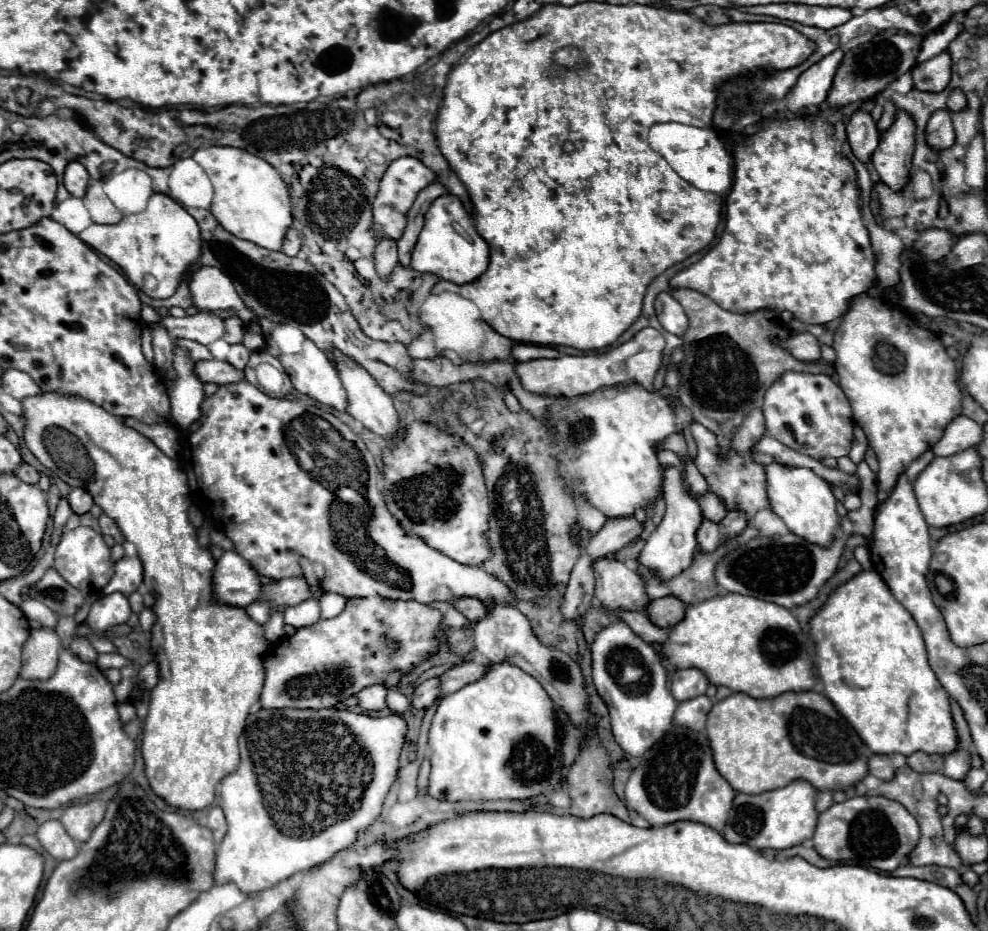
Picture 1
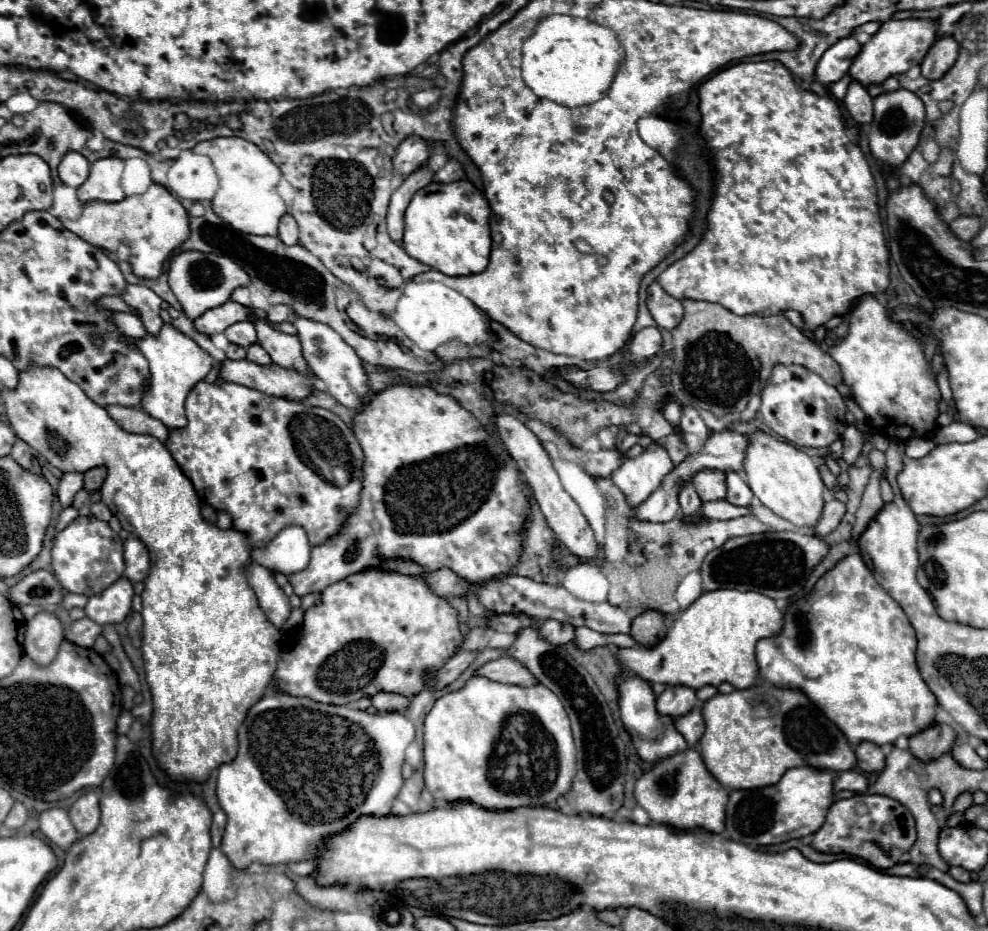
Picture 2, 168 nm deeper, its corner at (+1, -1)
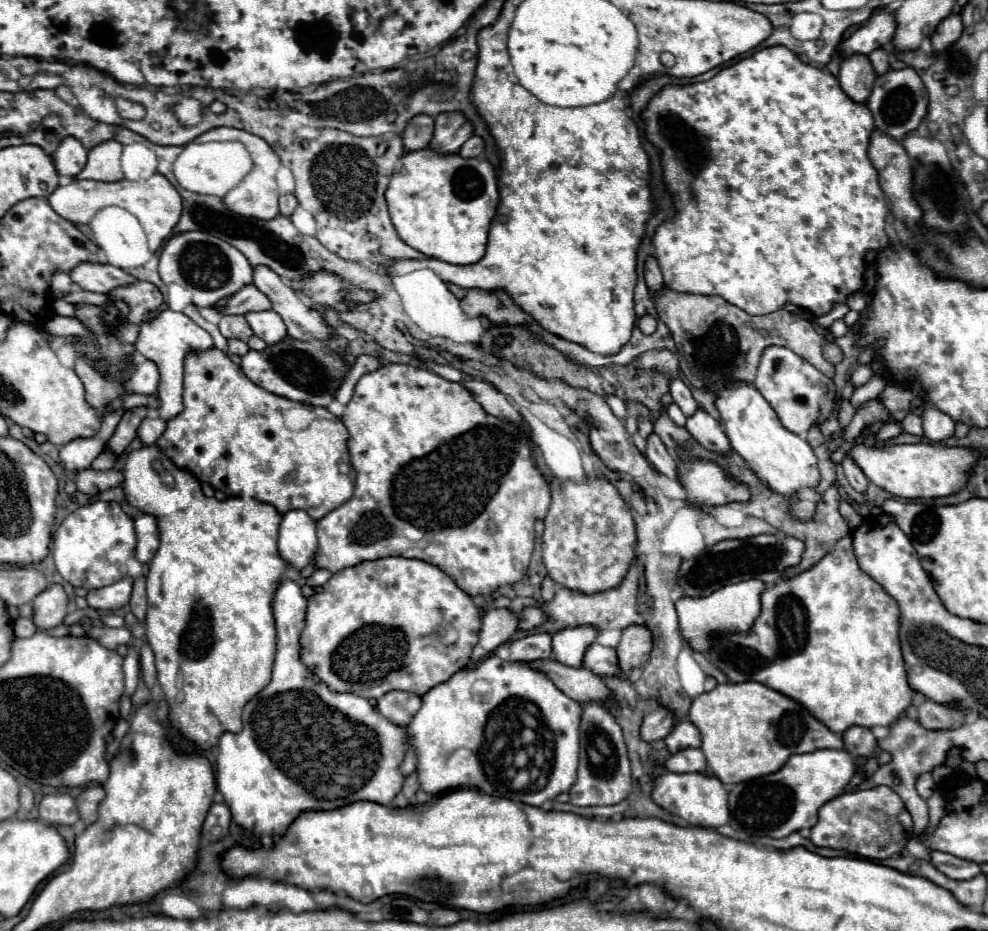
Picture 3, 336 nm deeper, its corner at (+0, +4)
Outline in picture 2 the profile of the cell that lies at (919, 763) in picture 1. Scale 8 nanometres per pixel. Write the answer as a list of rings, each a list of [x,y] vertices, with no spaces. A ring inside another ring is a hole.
[[[934,723],[910,737],[910,751],[920,759],[934,759],[950,751],[958,733],[948,723]]]

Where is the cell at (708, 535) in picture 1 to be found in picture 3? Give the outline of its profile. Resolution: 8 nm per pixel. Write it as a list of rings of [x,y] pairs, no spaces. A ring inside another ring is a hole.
[[[651,434],[651,436],[649,436],[645,456],[647,456],[649,464],[651,464],[657,472],[661,472],[661,474],[665,474],[667,478],[679,482],[679,466],[677,466],[677,462],[675,462],[675,458],[667,452],[667,448],[663,446],[663,442],[659,440],[657,434]]]

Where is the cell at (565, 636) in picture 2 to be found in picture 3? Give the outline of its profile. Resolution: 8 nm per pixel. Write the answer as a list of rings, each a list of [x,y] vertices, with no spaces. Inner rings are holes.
[[[537,632],[529,634],[521,640],[515,640],[511,644],[511,660],[515,662],[527,662],[527,660],[539,660],[539,658],[551,658],[553,644],[551,644],[549,632]]]

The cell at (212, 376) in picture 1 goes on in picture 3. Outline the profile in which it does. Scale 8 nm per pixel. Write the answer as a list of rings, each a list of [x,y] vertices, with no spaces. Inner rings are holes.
[[[287,336],[281,344],[267,346],[267,350],[263,352],[249,350],[241,358],[241,370],[251,382],[255,382],[271,394],[327,408],[329,402],[335,398],[335,390],[341,384],[345,362],[323,350],[317,342],[299,342]]]

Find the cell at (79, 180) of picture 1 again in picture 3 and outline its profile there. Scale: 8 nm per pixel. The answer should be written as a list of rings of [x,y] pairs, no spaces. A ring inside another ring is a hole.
[[[71,136],[63,138],[59,148],[53,154],[57,172],[61,176],[69,176],[69,178],[75,178],[85,168],[85,158],[87,158],[87,150],[81,146],[79,140],[75,140]]]

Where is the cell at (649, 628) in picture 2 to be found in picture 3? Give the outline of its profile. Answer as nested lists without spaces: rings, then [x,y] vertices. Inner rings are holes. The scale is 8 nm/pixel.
[[[629,626],[623,630],[621,642],[617,646],[619,668],[623,670],[623,678],[629,678],[629,672],[641,666],[653,648],[653,634],[645,630],[645,626]]]

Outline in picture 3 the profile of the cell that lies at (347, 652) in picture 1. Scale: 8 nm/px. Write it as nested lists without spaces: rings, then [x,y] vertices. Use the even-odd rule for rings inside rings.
[[[379,558],[379,560],[361,562],[357,566],[335,572],[329,578],[329,582],[325,582],[323,588],[309,598],[307,624],[305,624],[305,630],[299,640],[301,664],[309,672],[313,672],[321,682],[325,682],[329,686],[329,690],[333,690],[333,692],[351,692],[351,694],[357,694],[363,698],[381,698],[385,692],[391,692],[391,690],[409,690],[417,696],[423,696],[433,686],[447,682],[457,670],[463,670],[469,664],[467,660],[471,656],[473,646],[477,644],[479,628],[481,628],[481,616],[479,616],[479,608],[475,606],[473,598],[469,594],[465,594],[461,588],[457,588],[457,584],[445,572],[441,572],[437,566],[427,564],[423,560],[409,560],[409,558]]]

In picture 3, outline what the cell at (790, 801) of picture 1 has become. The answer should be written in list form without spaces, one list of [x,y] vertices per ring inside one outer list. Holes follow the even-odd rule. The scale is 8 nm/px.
[[[815,750],[809,754],[795,754],[787,764],[763,778],[735,784],[729,792],[729,826],[747,836],[785,838],[801,828],[817,824],[819,808],[843,794],[847,782],[855,774],[855,760],[845,750]]]

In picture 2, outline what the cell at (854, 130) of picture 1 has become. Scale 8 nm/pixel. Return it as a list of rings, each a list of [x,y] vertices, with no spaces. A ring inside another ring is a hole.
[[[852,81],[848,85],[846,97],[844,97],[844,107],[848,109],[848,113],[852,115],[852,119],[860,125],[868,125],[874,117],[872,111],[872,97],[868,95],[866,87],[858,81]]]

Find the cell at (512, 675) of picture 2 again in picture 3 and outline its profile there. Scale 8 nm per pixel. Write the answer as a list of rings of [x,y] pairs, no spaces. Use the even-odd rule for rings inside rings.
[[[535,660],[527,664],[533,670],[541,670],[561,692],[577,702],[597,700],[605,704],[609,696],[609,688],[587,668],[571,668],[557,660]]]

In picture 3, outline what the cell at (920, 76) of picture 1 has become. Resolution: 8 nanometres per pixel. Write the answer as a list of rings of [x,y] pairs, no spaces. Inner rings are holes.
[[[951,14],[947,16],[935,30],[935,34],[931,36],[931,44],[933,44],[933,54],[941,54],[941,50],[947,50],[949,46],[953,46],[953,42],[957,42],[957,38],[963,32],[963,24],[961,24],[961,16],[959,14]]]

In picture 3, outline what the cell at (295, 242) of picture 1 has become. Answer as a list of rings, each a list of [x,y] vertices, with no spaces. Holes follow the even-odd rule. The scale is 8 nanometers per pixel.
[[[285,194],[279,198],[279,212],[283,216],[291,216],[295,208],[297,208],[297,198],[293,194]]]

